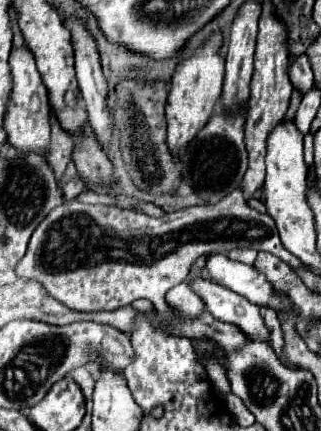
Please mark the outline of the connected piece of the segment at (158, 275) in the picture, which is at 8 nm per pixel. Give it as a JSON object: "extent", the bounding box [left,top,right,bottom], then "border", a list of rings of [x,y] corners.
{"extent":[17,189,303,317],"border":[[[235,189],[215,205],[197,205],[173,213],[165,213],[155,219],[139,211],[107,207],[107,205],[85,205],[79,201],[63,201],[55,207],[33,231],[25,257],[17,265],[17,273],[25,279],[39,281],[49,295],[65,303],[73,311],[113,311],[131,305],[135,299],[149,299],[157,311],[171,317],[173,309],[167,307],[165,295],[171,287],[179,285],[189,275],[189,267],[195,259],[209,253],[227,253],[235,247],[251,247],[255,251],[269,251],[283,259],[293,269],[303,269],[301,261],[291,255],[279,241],[275,221],[265,213],[251,209],[241,189]]]}

